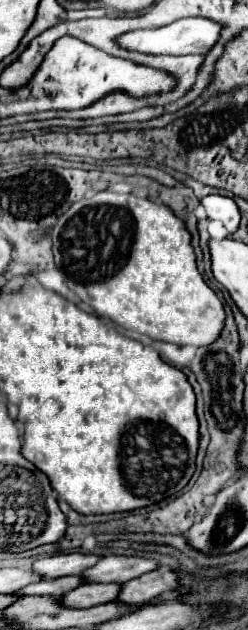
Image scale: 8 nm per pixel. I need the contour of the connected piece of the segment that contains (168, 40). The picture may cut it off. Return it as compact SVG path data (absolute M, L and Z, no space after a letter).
M188 17L188 19L180 19L180 21L174 21L170 25L156 27L156 29L128 31L124 35L118 35L116 45L128 51L138 51L138 53L148 53L148 55L188 55L188 53L204 55L218 41L218 35L220 35L218 23L210 19L202 19L202 17Z

